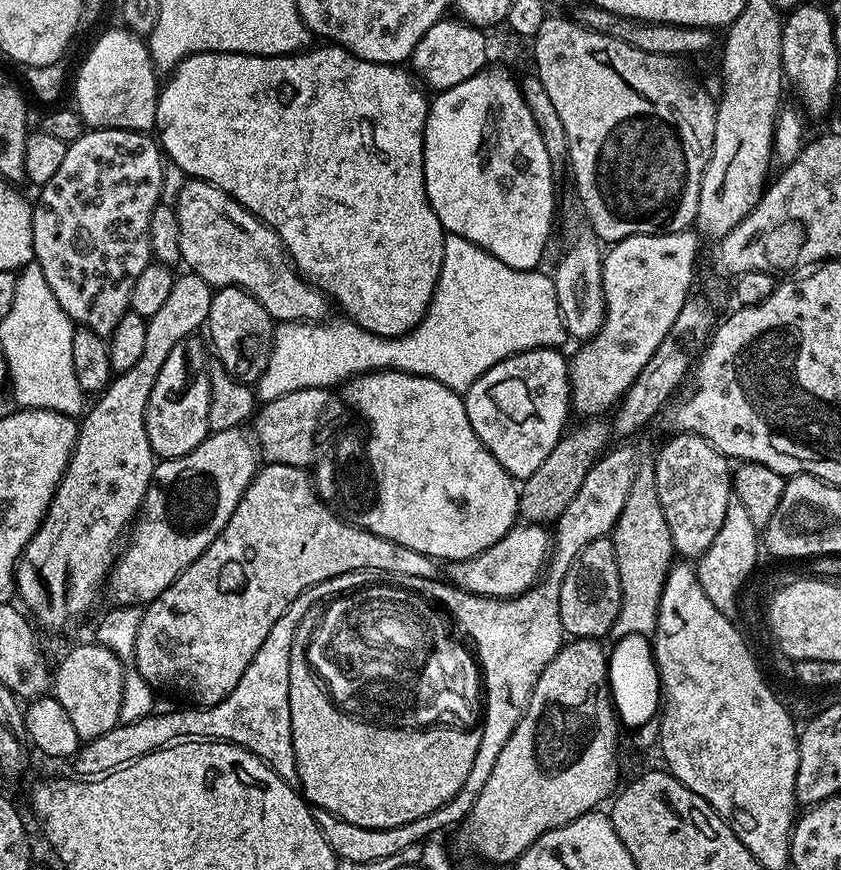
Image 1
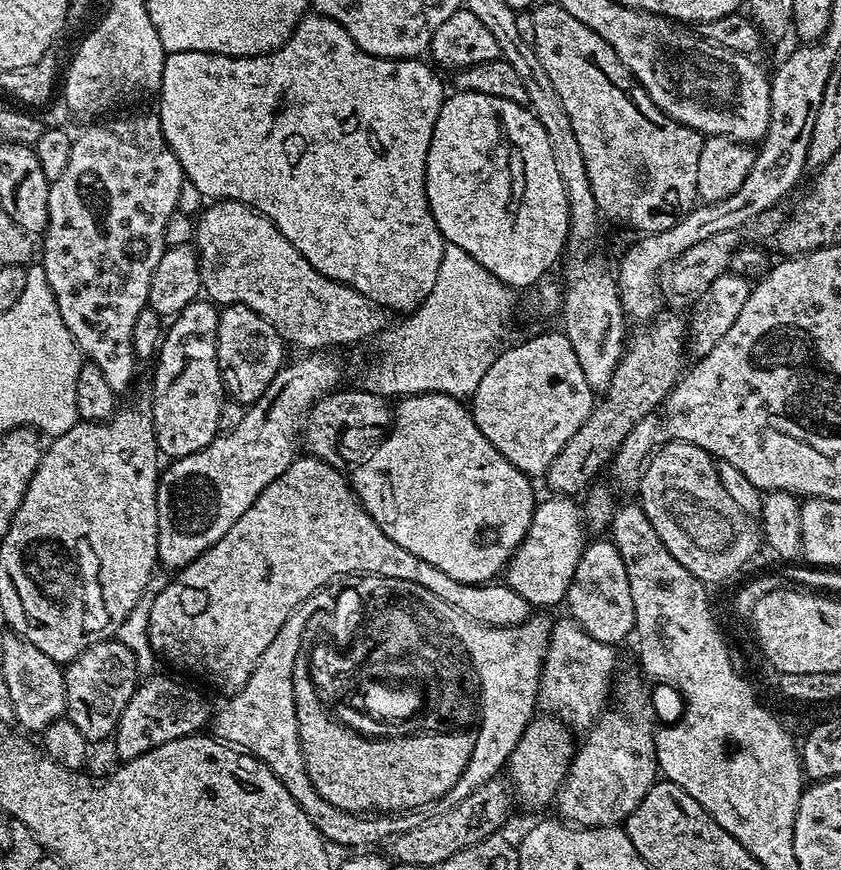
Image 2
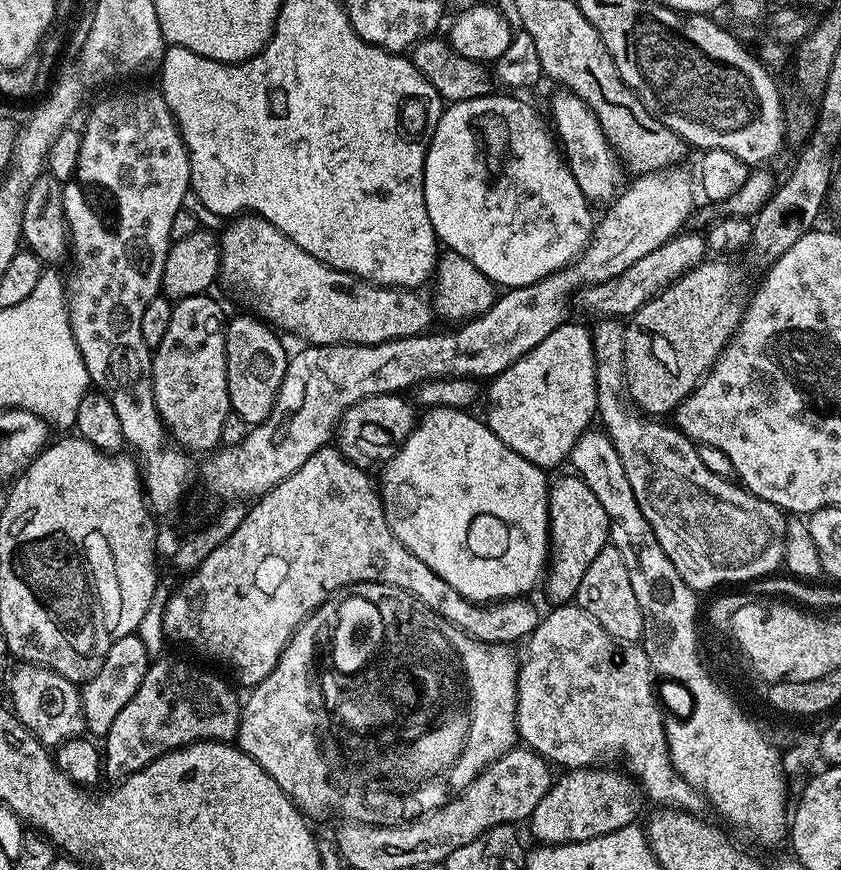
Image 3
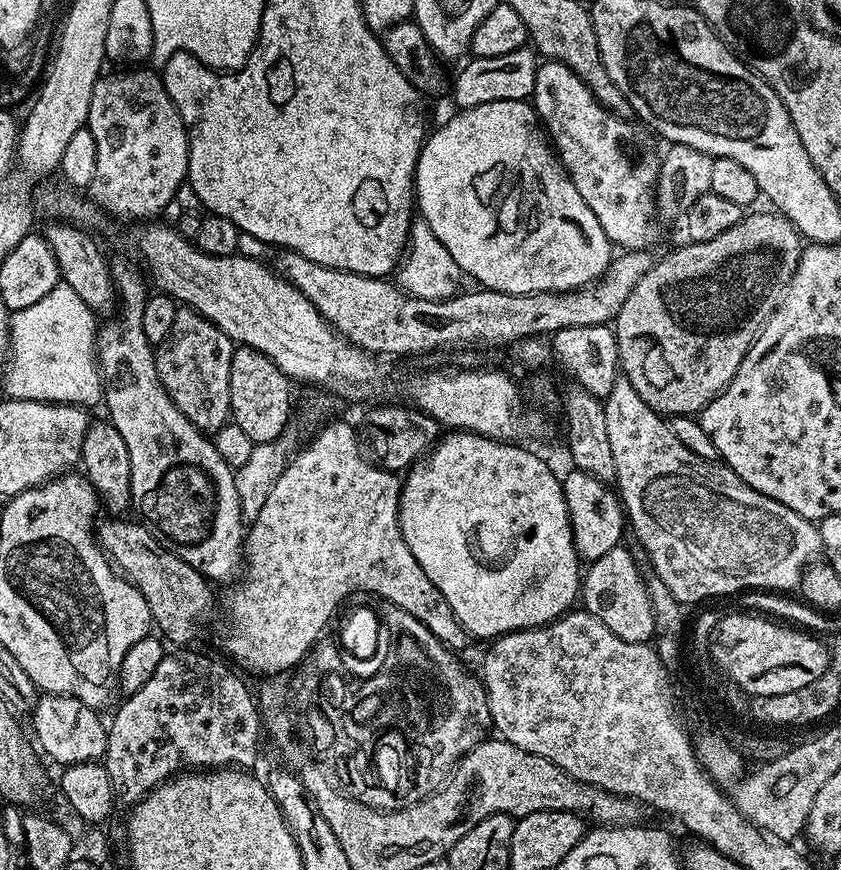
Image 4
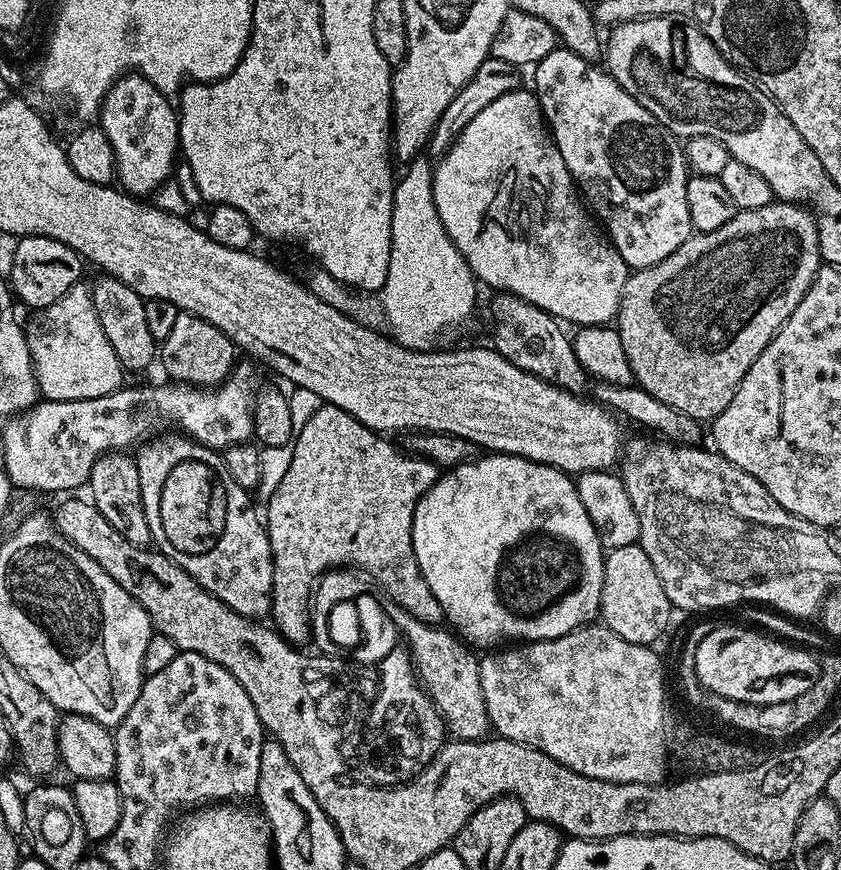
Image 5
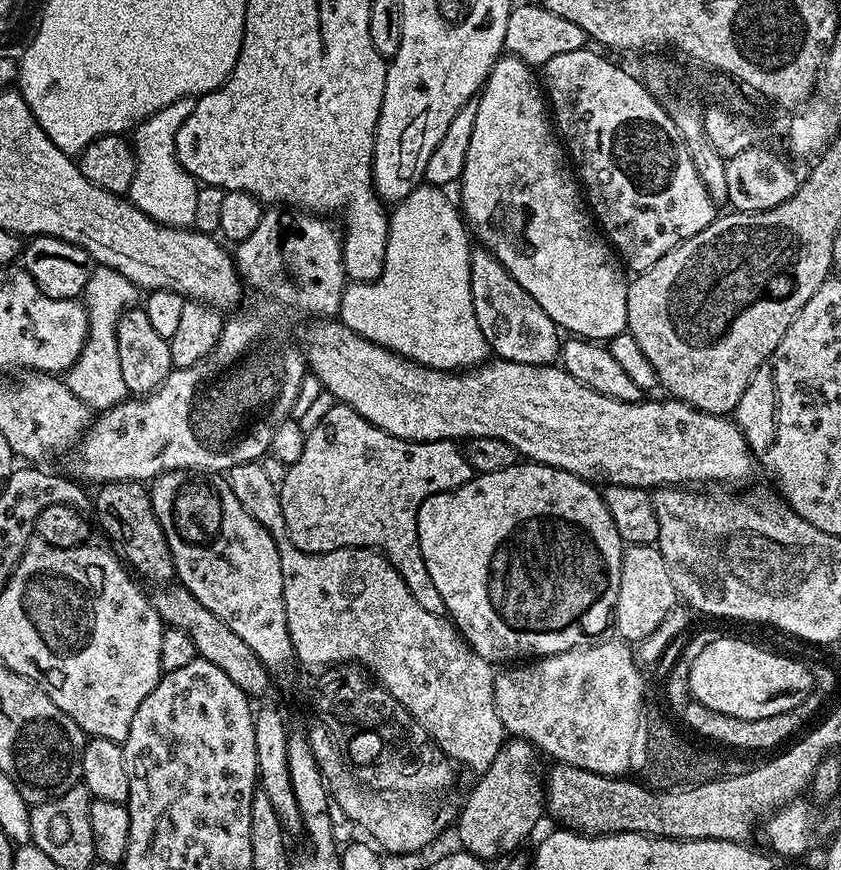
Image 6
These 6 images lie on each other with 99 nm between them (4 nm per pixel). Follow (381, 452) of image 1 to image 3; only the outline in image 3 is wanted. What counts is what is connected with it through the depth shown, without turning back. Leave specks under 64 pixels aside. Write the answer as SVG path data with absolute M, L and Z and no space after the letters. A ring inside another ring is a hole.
M462 408L427 409L417 419L416 425L413 426L404 445L383 465L384 473L381 474L380 480L378 476L378 491L380 501L384 504L386 522L394 534L394 538L398 538L398 542L402 542L402 546L406 546L406 550L410 550L410 554L414 554L414 558L418 558L418 562L426 562L426 566L430 566L430 570L434 570L434 574L438 578L442 578L447 584L454 586L454 590L458 590L458 594L465 600L487 606L497 600L527 597L528 591L535 584L537 587L545 575L546 565L550 559L550 541L548 539L550 476L545 469L534 466L534 462L526 462L526 458L522 458L522 454L514 454L514 450L510 450L510 446L506 446L506 442L502 442L502 438L498 438L498 434L494 434L488 429L487 423L481 417L479 420L478 417L471 416L472 414L471 411Z

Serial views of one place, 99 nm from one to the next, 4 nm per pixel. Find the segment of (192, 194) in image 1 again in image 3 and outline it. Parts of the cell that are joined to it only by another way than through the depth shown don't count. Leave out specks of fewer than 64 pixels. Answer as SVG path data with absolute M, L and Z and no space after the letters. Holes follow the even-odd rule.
M241 214L231 221L232 224L225 232L219 233L220 237L220 274L219 283L225 284L232 292L237 292L244 300L249 300L258 311L259 315L265 321L271 322L281 333L297 332L309 345L317 344L381 344L382 342L390 342L398 338L410 338L411 336L423 336L425 332L433 327L434 309L427 299L420 297L421 293L416 290L406 288L384 288L381 284L369 284L367 280L360 280L356 276L351 276L349 272L343 272L337 268L332 268L329 264L324 264L321 260L316 260L314 254L306 254L306 250L302 250L302 246L298 246L298 242L290 242L290 238L286 238L286 234L282 234L282 230L278 230L268 220L261 219L255 214Z

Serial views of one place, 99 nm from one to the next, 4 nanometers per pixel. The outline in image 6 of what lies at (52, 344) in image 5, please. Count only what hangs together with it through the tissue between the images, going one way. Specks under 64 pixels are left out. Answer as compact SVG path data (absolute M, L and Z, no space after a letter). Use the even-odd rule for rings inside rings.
M103 266L93 267L82 293L82 303L88 312L88 340L82 346L80 357L66 373L68 389L83 400L89 409L112 408L129 395L126 382L122 379L122 365L118 363L116 327L120 313L137 303L136 295L136 285L122 278L118 270Z

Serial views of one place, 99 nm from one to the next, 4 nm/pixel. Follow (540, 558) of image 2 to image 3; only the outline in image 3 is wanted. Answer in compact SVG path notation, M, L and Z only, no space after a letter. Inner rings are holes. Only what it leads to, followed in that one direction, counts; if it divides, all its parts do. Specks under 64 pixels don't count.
M575 474L560 476L551 481L548 490L548 539L550 541L550 559L546 565L546 575L542 588L548 591L553 605L559 606L575 601L578 582L582 574L590 567L590 562L609 543L608 519L606 510L594 498L590 486Z

